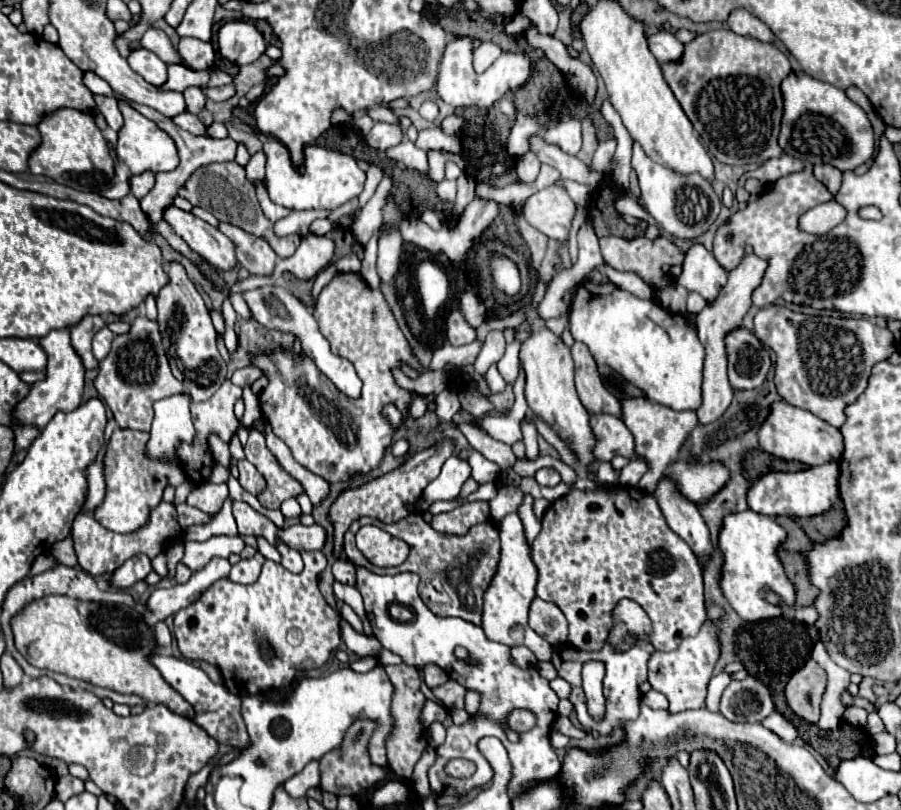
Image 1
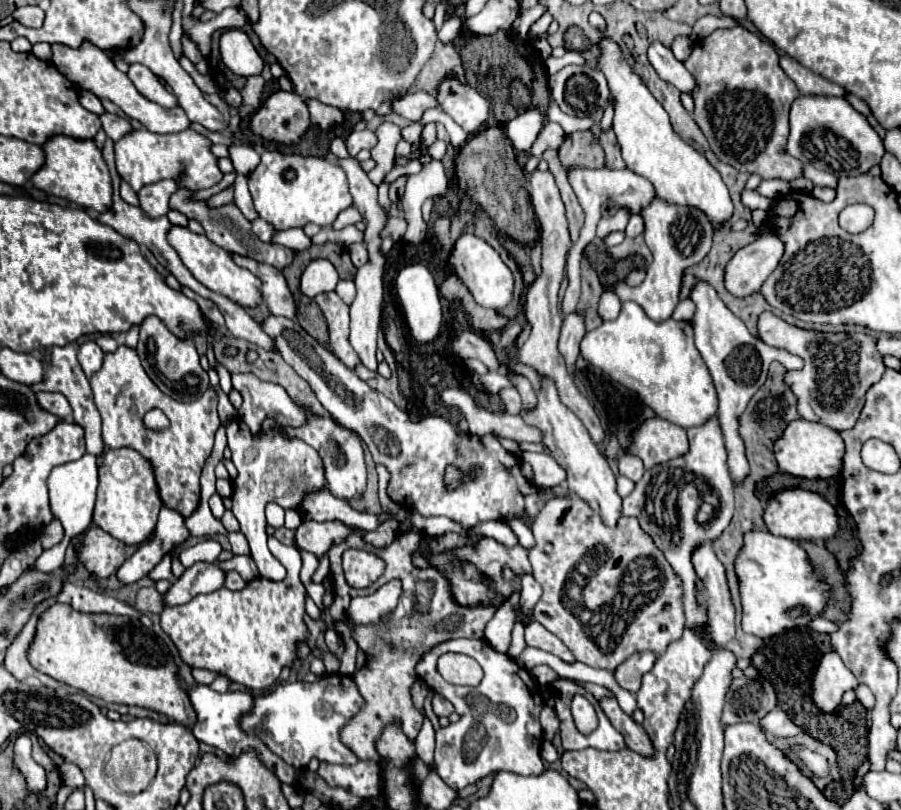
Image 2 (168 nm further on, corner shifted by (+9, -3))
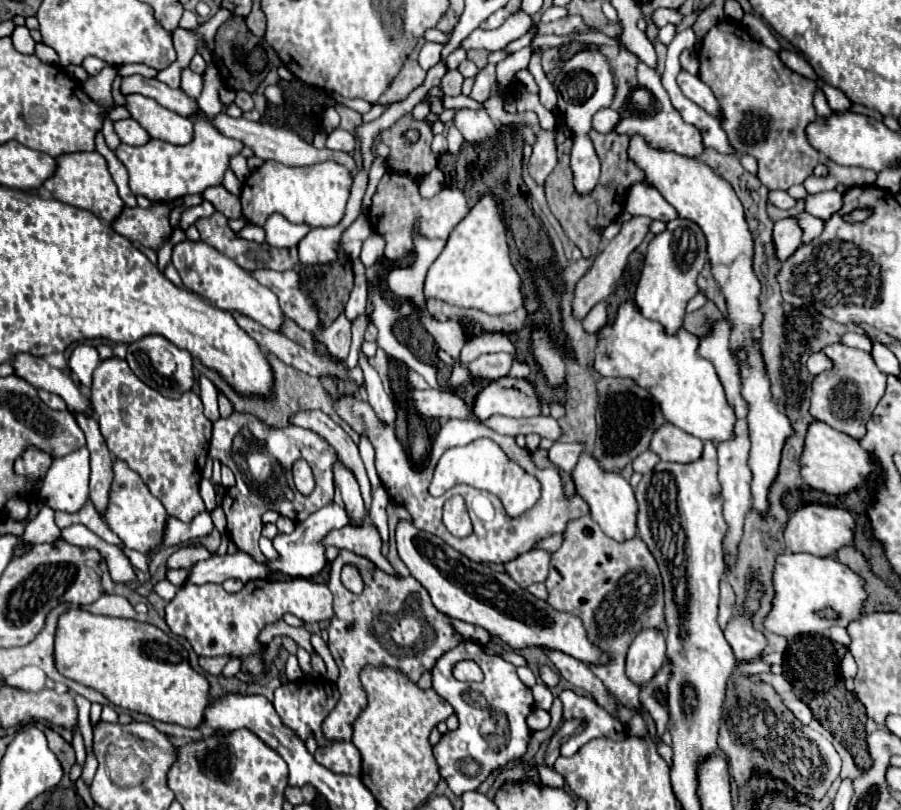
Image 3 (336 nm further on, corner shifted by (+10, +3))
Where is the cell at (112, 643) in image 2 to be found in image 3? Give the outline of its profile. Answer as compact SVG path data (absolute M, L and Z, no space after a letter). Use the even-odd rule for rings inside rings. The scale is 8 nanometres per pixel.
M70 608L58 618L58 626L54 634L54 664L62 676L98 690L114 706L146 714L154 720L174 722L186 728L198 728L204 720L204 708L210 704L208 680L190 668L188 654L180 646L180 642L176 642L160 628L148 622L96 616L82 608Z

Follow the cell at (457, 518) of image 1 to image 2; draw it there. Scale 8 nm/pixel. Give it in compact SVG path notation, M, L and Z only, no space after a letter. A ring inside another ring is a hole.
M269 316L263 324L263 330L275 340L283 360L293 366L293 370L313 388L323 408L343 428L357 432L367 444L373 462L387 468L387 494L395 504L413 508L423 516L447 516L471 530L469 538L479 542L481 536L473 532L477 522L501 520L509 524L513 518L519 518L523 524L531 526L541 506L555 496L551 488L537 490L537 486L531 486L531 482L521 474L519 456L515 458L509 454L495 436L461 432L455 424L443 420L441 416L427 416L421 422L413 422L405 410L399 410L389 398L369 388L333 352L311 338L297 324L297 320ZM449 464L461 466L463 470L481 468L483 474L473 482L459 486L457 490L445 490L443 474Z

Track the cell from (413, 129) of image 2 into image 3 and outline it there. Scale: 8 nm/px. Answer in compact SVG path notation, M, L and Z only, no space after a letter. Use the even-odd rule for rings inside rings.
M440 87L432 88L426 95L425 100L430 104L431 113L439 115L444 110L442 106L443 91Z

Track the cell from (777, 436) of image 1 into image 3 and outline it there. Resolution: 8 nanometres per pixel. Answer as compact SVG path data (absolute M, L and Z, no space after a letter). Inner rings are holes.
M814 420L808 426L802 456L800 456L800 474L804 476L804 482L808 486L822 490L826 494L834 494L834 496L846 494L846 492L862 486L862 482L872 472L872 468L874 468L874 464L872 464L868 452L862 450L860 444L854 438L850 438L848 434L838 432L820 420Z

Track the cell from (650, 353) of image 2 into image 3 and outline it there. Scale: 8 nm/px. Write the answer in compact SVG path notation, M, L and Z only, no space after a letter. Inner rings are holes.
M624 302L618 308L616 320L612 324L606 324L598 332L598 342L594 348L594 356L596 356L594 368L602 376L634 380L640 388L648 390L654 396L654 400L660 404L662 414L668 422L672 422L674 426L682 428L684 432L688 432L700 440L714 440L714 444L718 444L720 440L728 440L734 436L736 418L734 418L730 404L726 402L724 388L716 376L712 362L698 358L696 348L698 348L698 338L694 334L690 334L686 328L680 328L678 334L668 334L660 322L644 318L634 302Z

